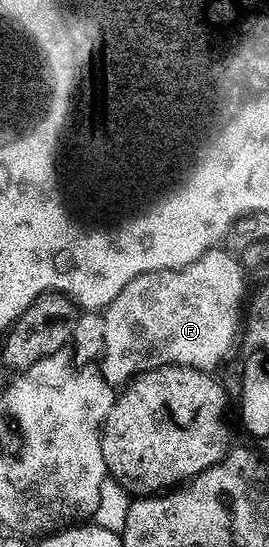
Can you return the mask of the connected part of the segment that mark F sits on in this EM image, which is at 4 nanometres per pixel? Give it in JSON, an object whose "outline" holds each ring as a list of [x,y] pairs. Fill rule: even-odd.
{"outline":[[[219,246],[212,248],[200,258],[196,258],[196,262],[192,262],[183,268],[169,268],[163,272],[149,272],[148,274],[140,274],[136,279],[130,280],[128,286],[124,286],[124,290],[120,290],[120,294],[116,294],[116,298],[102,312],[104,318],[104,350],[100,357],[100,374],[111,386],[125,386],[130,383],[131,379],[140,375],[142,372],[147,372],[153,368],[160,366],[168,366],[169,364],[183,364],[189,368],[195,368],[201,372],[213,373],[214,367],[221,362],[226,356],[226,351],[230,348],[230,343],[234,340],[234,331],[239,331],[240,328],[240,312],[238,316],[238,307],[243,307],[244,296],[242,300],[242,291],[246,288],[246,280],[241,259],[237,255],[234,256],[230,252],[225,252],[225,247]]]}

